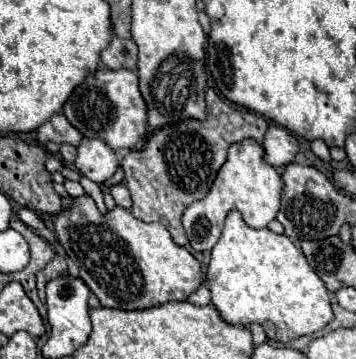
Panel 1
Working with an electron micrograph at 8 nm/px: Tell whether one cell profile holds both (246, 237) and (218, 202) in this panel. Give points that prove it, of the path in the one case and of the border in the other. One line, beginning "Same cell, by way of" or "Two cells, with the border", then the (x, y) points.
Two cells, with the border (210, 252), (219, 241), (225, 218), (231, 210), (237, 209), (243, 215), (243, 220), (251, 228), (267, 227)

